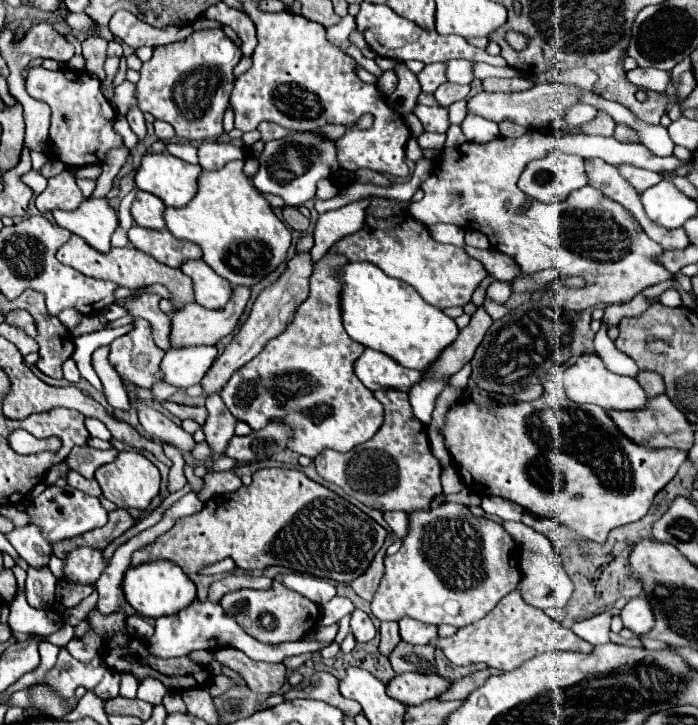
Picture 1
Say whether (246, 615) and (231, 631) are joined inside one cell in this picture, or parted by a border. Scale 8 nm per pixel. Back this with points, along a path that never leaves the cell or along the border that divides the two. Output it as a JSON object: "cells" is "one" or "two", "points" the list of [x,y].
{"cells":"two","points":[[220,601],[224,611],[233,616],[239,623],[239,626],[260,643],[277,645],[304,639]]}

